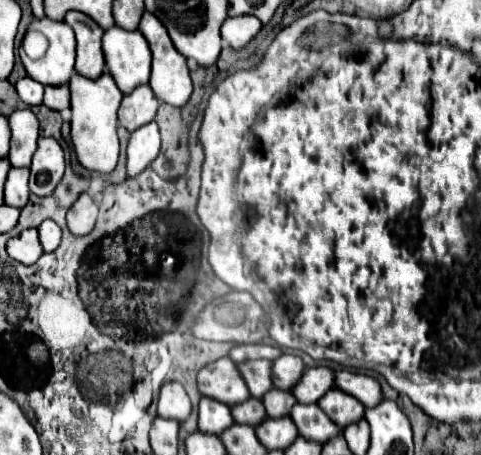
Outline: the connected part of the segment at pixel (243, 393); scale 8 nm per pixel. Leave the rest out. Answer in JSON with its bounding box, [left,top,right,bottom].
[197,358,251,406]

